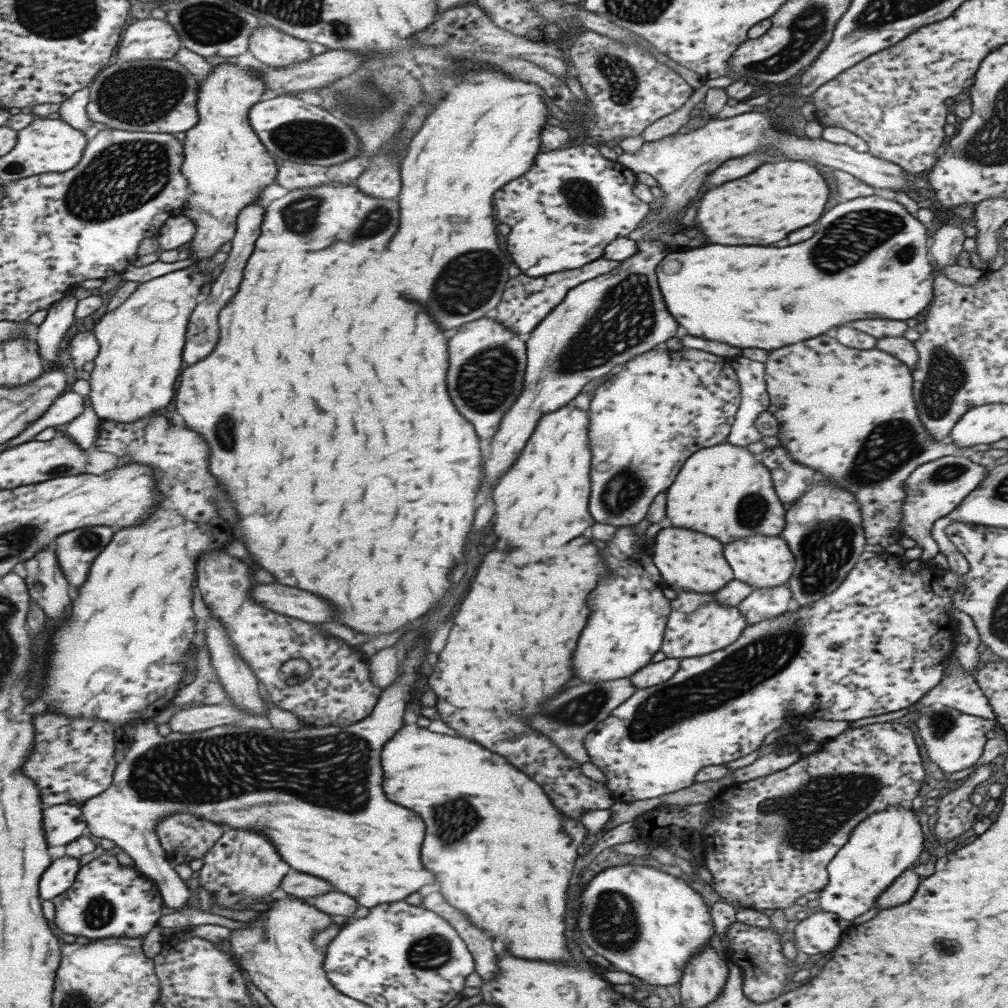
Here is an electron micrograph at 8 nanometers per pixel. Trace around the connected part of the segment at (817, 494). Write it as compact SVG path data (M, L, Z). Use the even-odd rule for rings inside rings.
M829 482L815 484L785 512L785 528L781 538L795 556L795 572L787 582L787 590L799 608L833 594L849 570L861 560L863 546L867 544L861 522L859 504L853 494Z

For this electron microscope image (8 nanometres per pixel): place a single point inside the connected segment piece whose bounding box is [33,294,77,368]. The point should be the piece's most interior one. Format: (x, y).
(49, 334)

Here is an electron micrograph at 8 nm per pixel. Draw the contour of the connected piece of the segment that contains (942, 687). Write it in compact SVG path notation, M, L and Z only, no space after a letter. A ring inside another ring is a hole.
M949 658L947 662L947 678L941 680L941 684L937 684L937 688L933 688L931 692L927 692L919 702L923 704L923 710L927 710L931 704L941 704L941 706L949 706L955 708L963 714L971 714L971 716L979 716L985 720L995 720L995 714L989 706L987 696L981 692L981 688L975 684L973 676L965 670L961 670L961 666L949 666L955 664L957 658Z

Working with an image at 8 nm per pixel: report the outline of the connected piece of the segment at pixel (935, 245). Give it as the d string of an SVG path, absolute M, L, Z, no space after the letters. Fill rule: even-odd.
M945 224L941 226L929 242L929 260L933 270L941 270L943 266L955 266L957 254L963 250L961 244L965 240L965 232L961 226Z

